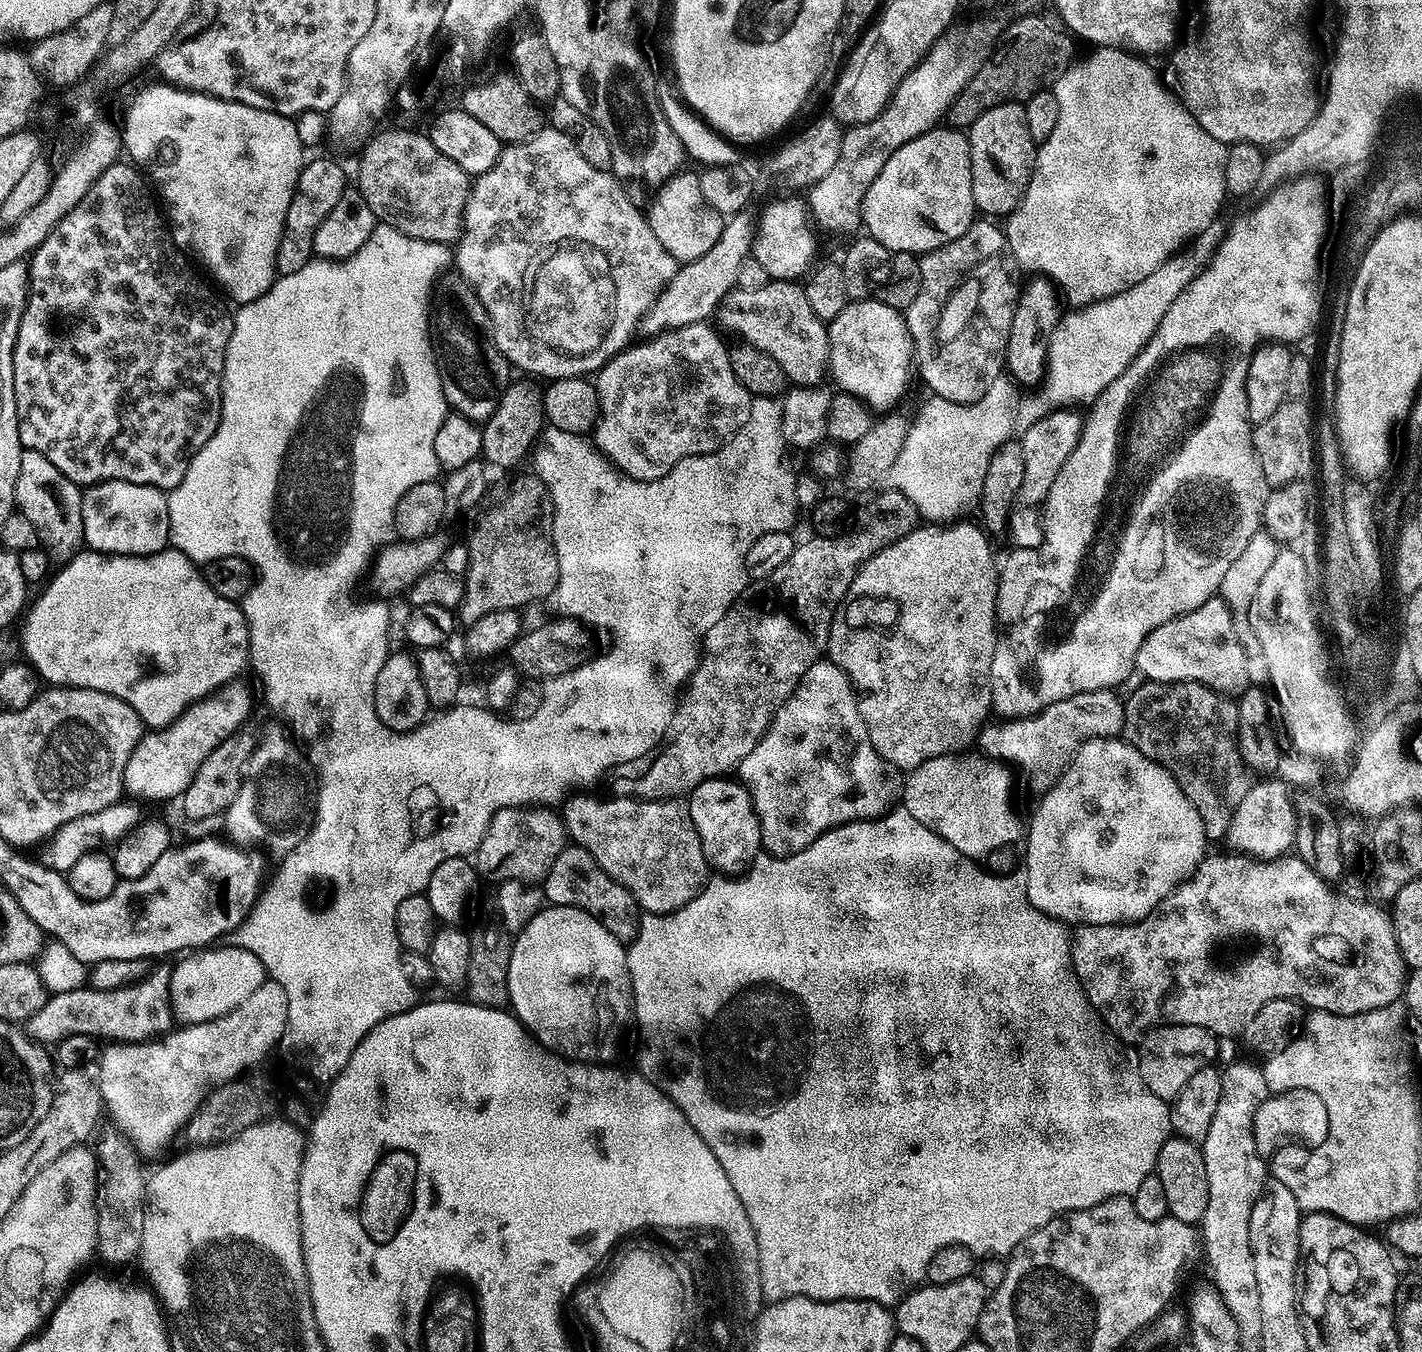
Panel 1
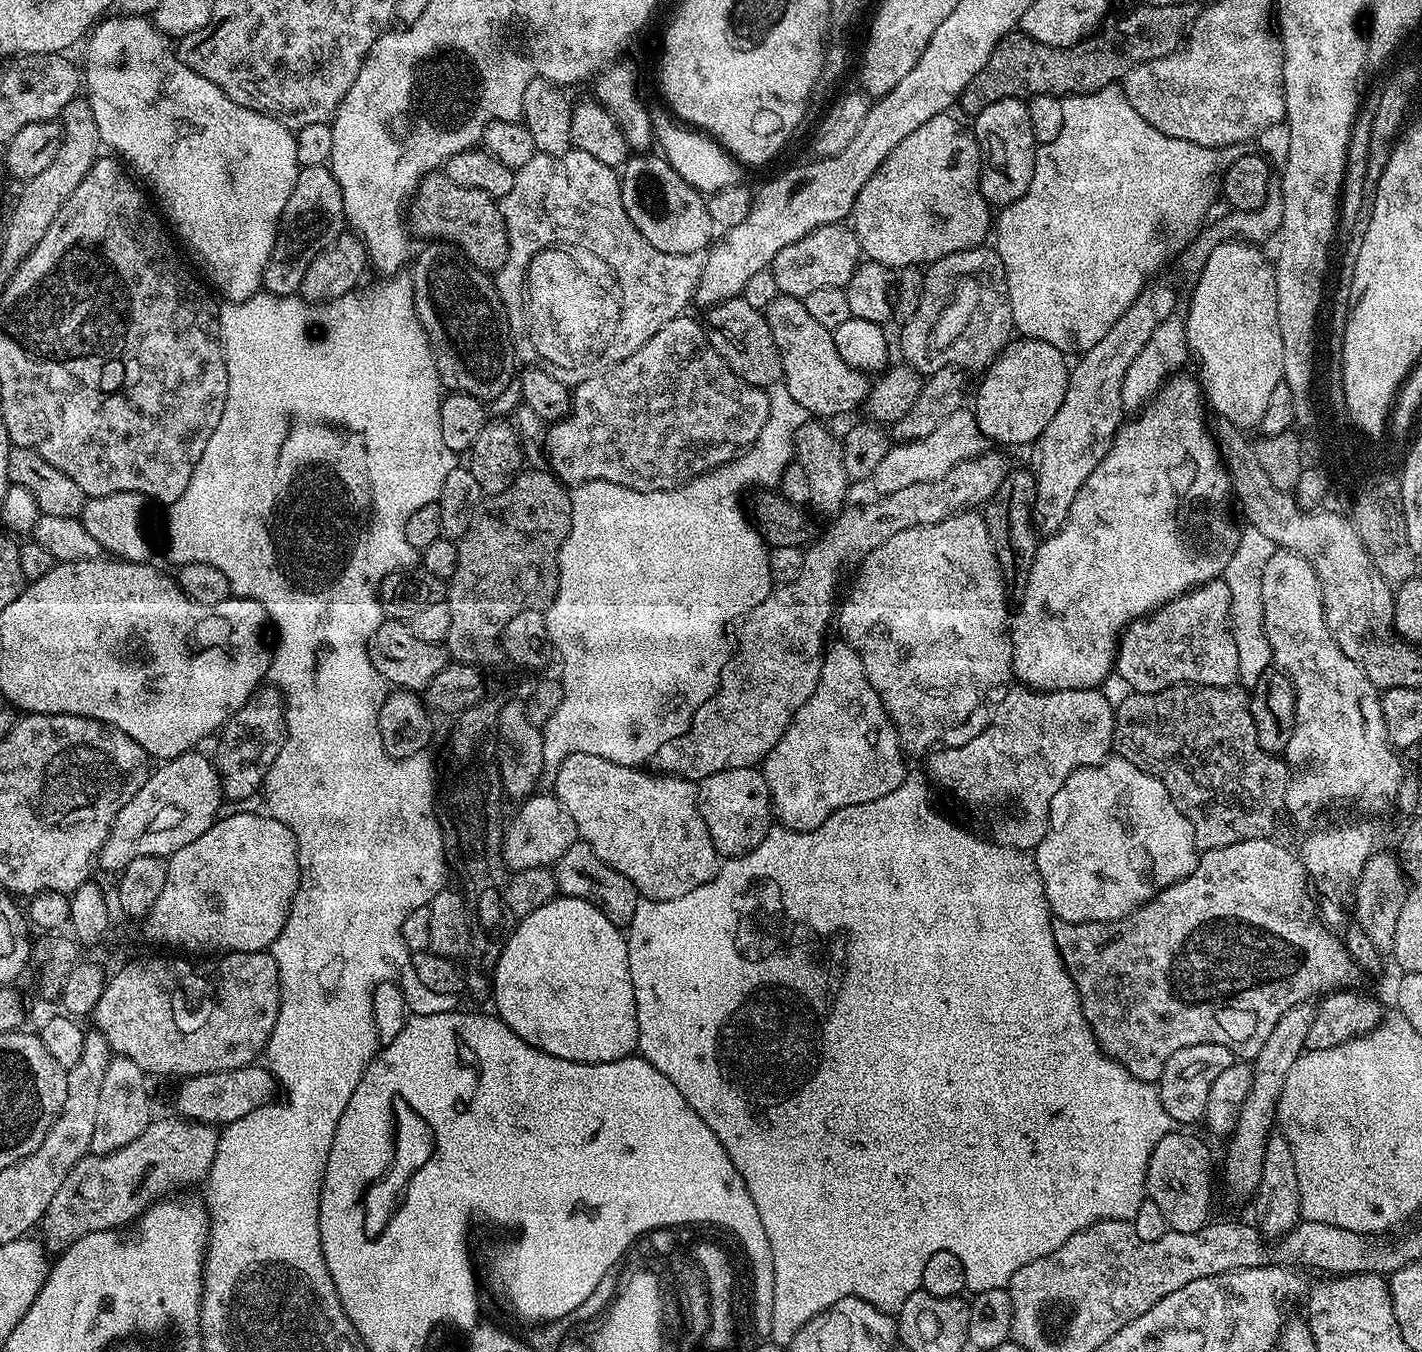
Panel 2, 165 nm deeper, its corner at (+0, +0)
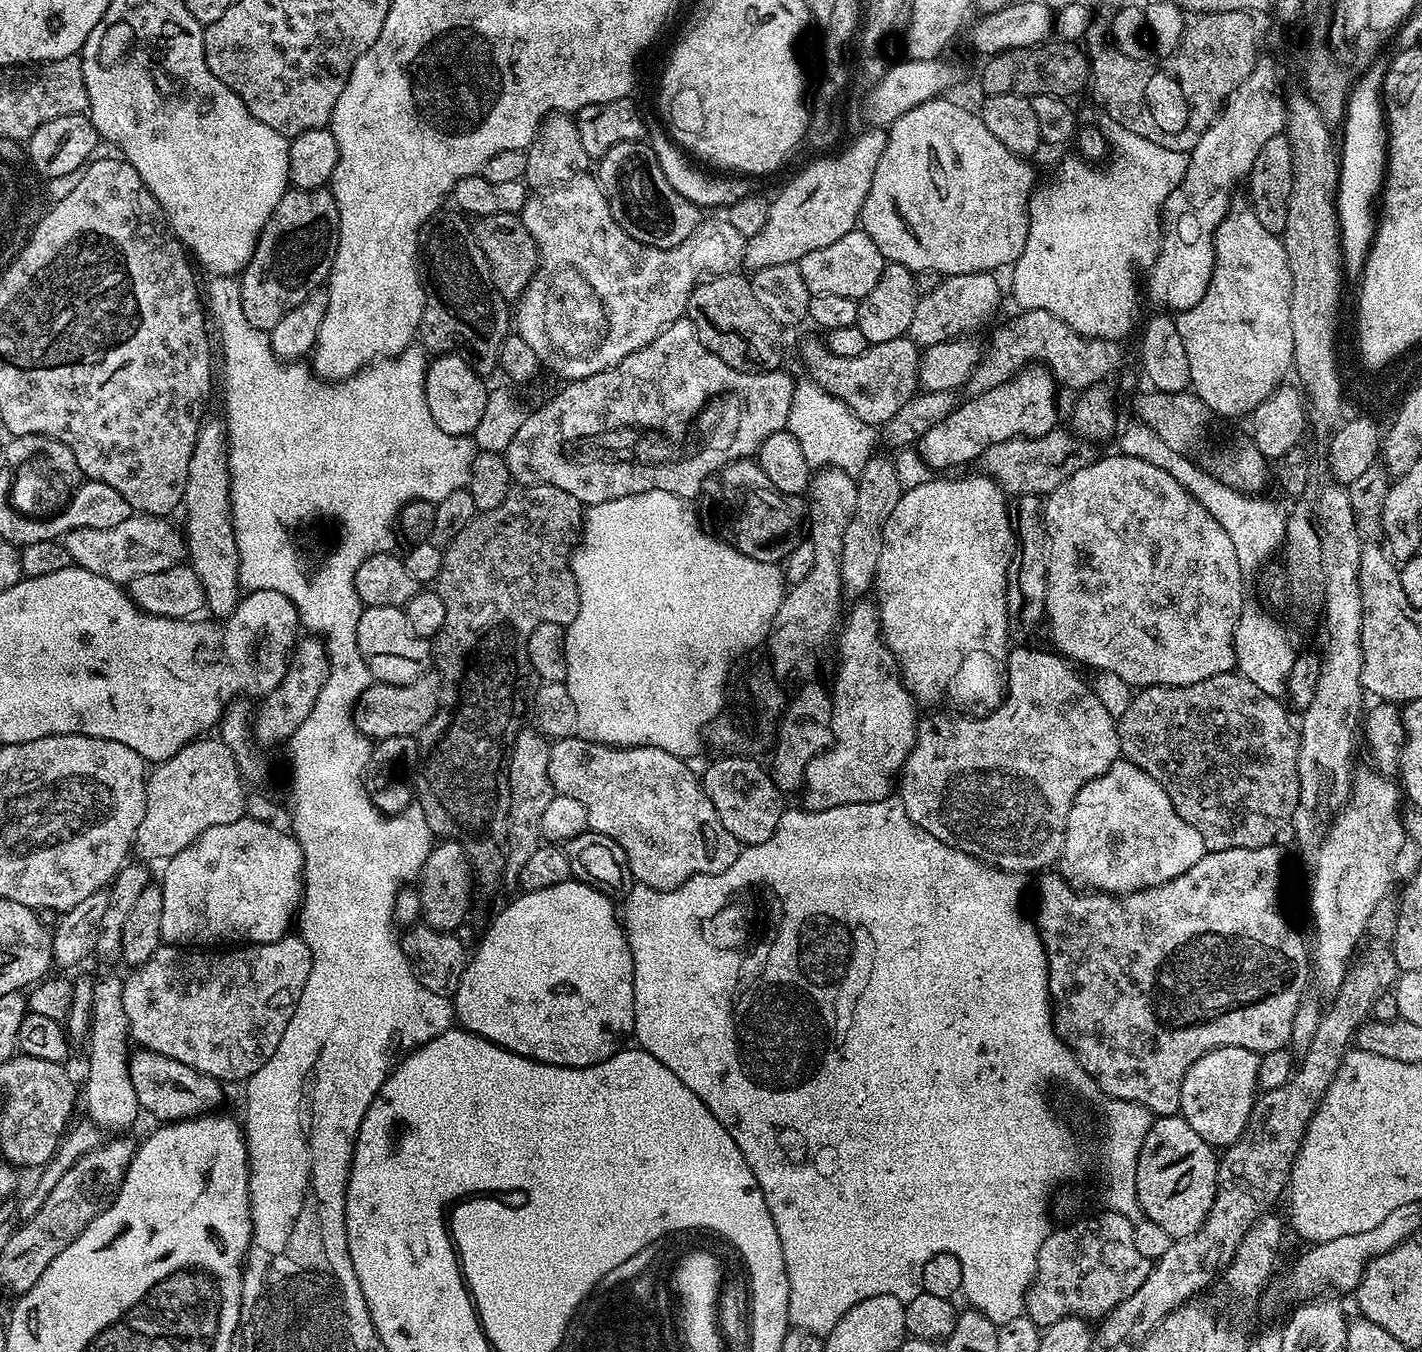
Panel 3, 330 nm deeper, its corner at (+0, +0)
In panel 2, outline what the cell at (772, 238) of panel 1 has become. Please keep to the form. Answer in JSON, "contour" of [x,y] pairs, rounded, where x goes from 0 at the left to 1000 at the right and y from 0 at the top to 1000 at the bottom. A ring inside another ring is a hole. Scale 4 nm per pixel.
{"contour":[[[591,164],[573,169],[570,173],[561,176],[561,179],[556,179],[553,185],[547,185],[542,201],[549,217],[565,220],[577,212],[594,213],[605,194],[606,187],[602,172],[596,165]]]}

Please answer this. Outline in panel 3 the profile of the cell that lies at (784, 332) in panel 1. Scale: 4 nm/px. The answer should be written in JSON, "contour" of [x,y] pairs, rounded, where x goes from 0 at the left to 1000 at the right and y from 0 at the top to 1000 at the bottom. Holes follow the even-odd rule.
{"contour":[[[639,249],[614,254],[603,265],[589,265],[579,251],[568,251],[563,257],[563,266],[570,280],[591,296],[606,312],[614,315],[621,315],[641,293],[645,292],[648,266],[648,258]]]}

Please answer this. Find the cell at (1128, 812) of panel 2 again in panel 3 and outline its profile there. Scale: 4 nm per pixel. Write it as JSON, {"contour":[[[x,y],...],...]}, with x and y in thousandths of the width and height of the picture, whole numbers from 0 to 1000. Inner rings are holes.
{"contour":[[[788,561],[774,574],[764,578],[764,581],[758,584],[748,612],[748,625],[744,634],[744,644],[755,658],[790,661],[814,655],[828,649],[828,646],[834,646],[840,638],[846,635],[847,629],[845,617],[842,617],[842,614],[840,614],[840,611],[837,611],[837,608],[828,602],[828,599],[826,599],[819,582],[809,575],[809,572]]]}

